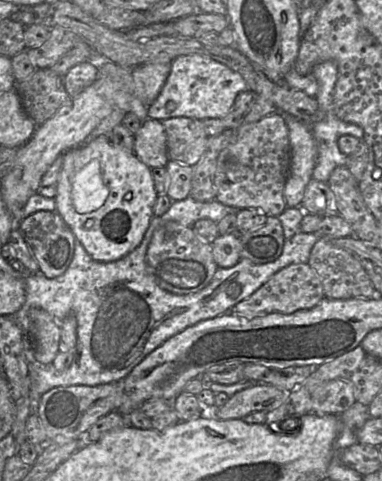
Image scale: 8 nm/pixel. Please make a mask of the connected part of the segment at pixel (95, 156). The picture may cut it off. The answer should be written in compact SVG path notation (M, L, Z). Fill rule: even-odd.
M102 135L63 154L54 199L56 211L88 254L96 261L112 262L140 245L154 216L157 196L151 168Z

